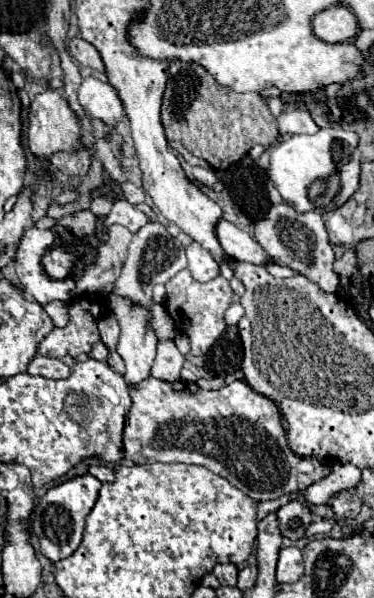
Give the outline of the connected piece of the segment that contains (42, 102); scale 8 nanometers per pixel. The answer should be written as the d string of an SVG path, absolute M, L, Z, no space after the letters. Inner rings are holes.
M45 90L35 96L29 108L29 150L39 158L51 158L51 154L59 150L77 150L79 148L79 120L69 110L69 104L57 90Z

